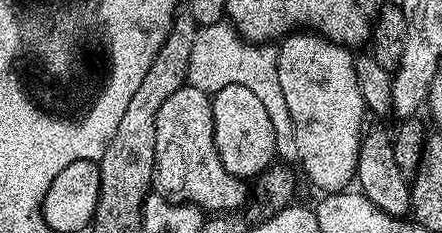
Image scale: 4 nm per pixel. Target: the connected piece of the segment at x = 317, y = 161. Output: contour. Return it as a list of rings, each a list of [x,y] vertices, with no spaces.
[[[294,31],[276,46],[279,84],[283,86],[283,100],[287,102],[287,112],[291,115],[291,146],[301,160],[300,172],[321,189],[322,194],[339,193],[350,188],[357,176],[360,145],[366,128],[367,106],[359,91],[359,79],[355,57],[346,46],[336,45],[326,37],[312,31]]]

